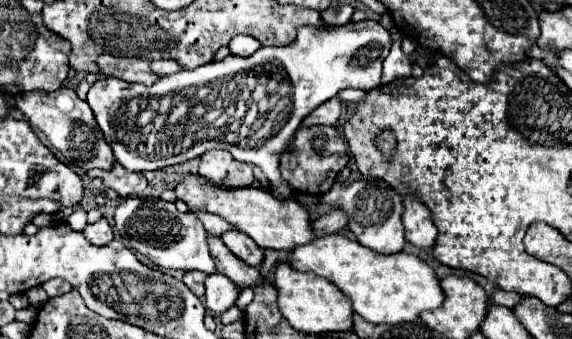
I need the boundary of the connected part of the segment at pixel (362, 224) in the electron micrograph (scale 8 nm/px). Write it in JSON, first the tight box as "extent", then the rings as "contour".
{"extent":[323,179,405,253],"contour":[[[359,179],[353,183],[335,183],[323,201],[331,207],[339,207],[349,213],[349,229],[355,233],[357,241],[377,253],[399,253],[405,245],[405,229],[401,223],[403,199],[385,181],[379,179]]]}

